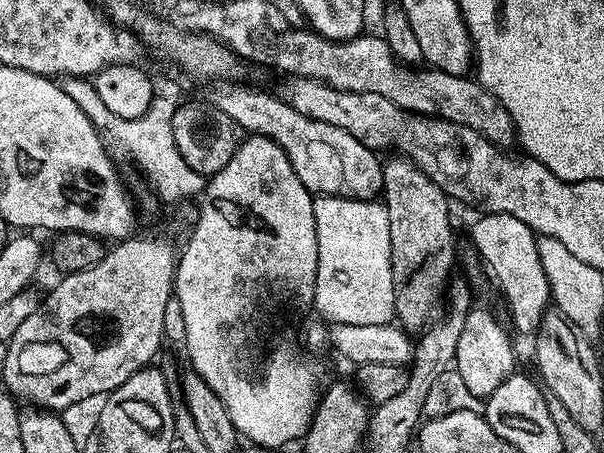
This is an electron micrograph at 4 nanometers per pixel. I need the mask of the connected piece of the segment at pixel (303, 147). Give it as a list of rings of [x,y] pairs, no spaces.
[[[222,81],[214,83],[208,88],[207,102],[213,107],[218,107],[242,132],[249,135],[262,135],[275,141],[287,153],[287,161],[291,161],[291,169],[303,181],[303,185],[314,196],[338,195],[341,199],[372,199],[376,200],[382,194],[383,163],[378,152],[372,151],[367,145],[355,141],[351,133],[339,129],[335,125],[327,125],[327,121],[315,121],[311,117],[303,117],[289,103],[282,101],[278,94],[268,95],[265,91],[256,91],[253,87],[243,87],[235,81]]]

